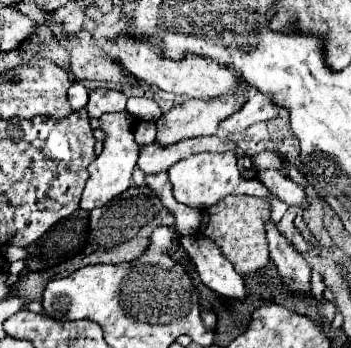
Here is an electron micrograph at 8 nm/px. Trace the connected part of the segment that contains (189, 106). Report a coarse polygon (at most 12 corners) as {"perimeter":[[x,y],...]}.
{"perimeter":[[254,87],[220,99],[186,99],[158,121],[156,141],[214,135]]}

